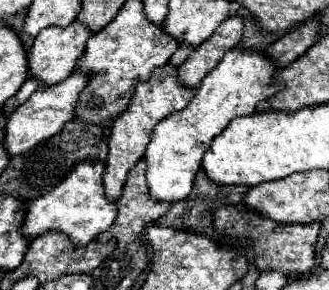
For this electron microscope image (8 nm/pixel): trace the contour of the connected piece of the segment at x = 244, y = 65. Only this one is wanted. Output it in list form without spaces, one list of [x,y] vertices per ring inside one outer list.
[[[233,47],[227,51],[217,67],[201,81],[189,105],[155,125],[151,143],[145,151],[147,185],[151,197],[169,203],[185,199],[193,189],[193,179],[213,137],[219,135],[231,119],[253,113],[259,101],[273,97],[283,87],[275,75],[277,65],[263,51],[251,51],[243,47]]]

